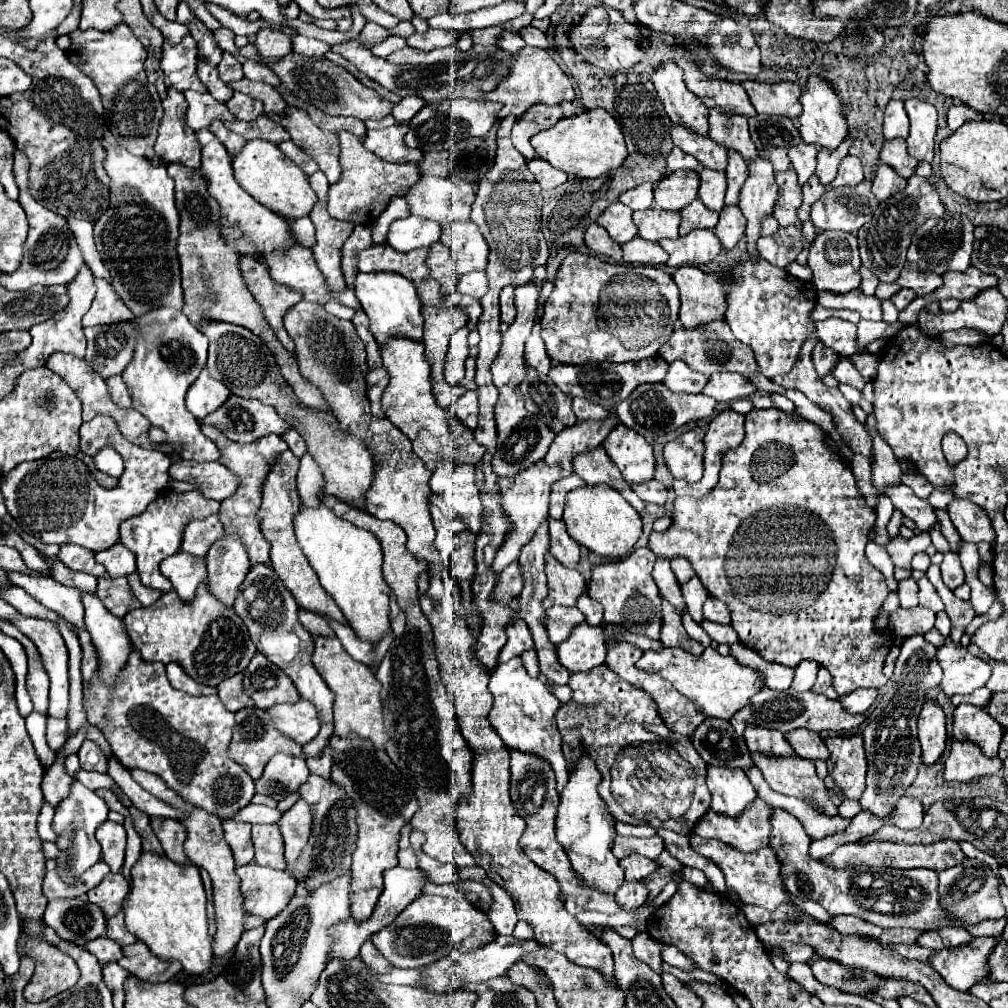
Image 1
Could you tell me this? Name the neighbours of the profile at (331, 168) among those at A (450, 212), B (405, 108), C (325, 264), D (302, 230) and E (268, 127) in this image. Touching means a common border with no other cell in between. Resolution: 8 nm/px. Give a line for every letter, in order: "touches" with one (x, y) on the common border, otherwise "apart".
A: apart
B: apart
C: touches (325, 176)
D: apart
E: touches (285, 130)

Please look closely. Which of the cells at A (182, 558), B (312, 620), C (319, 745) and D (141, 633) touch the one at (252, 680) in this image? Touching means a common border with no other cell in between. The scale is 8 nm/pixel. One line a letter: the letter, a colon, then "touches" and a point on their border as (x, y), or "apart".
A: apart
B: apart
C: touches (281, 669)
D: touches (250, 661)

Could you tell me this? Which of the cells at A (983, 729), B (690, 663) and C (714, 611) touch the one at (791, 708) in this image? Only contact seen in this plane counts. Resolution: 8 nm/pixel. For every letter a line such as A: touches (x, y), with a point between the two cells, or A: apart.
A: apart
B: touches (740, 708)
C: apart

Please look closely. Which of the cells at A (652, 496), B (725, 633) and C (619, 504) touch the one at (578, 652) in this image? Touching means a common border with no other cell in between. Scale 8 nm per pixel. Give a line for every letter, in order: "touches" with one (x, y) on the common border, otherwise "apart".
A: apart
B: apart
C: apart

